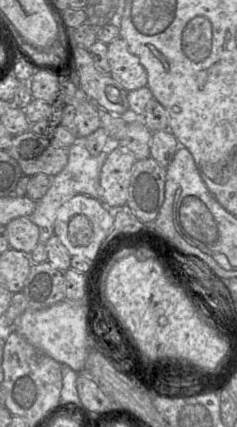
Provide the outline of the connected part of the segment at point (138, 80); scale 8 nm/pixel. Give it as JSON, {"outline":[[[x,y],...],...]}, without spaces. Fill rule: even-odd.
{"outline":[[[117,38],[108,44],[108,61],[111,67],[111,76],[127,91],[134,91],[147,86],[147,72],[138,58],[130,52],[124,39]]]}

